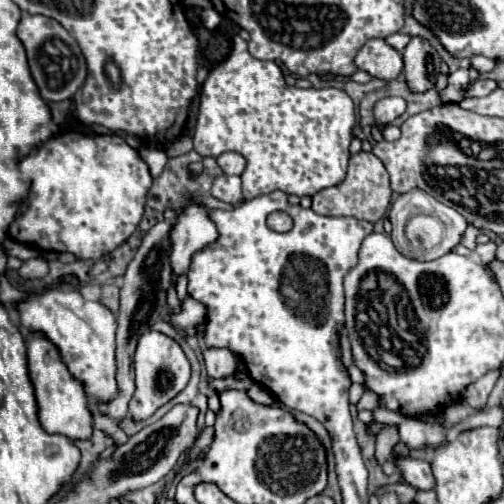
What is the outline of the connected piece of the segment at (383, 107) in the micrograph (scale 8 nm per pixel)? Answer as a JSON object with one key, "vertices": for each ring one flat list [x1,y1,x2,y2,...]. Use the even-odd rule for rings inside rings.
{"vertices":[[386,96,374,104,374,118,380,128,394,122,404,112,406,112,406,100,400,96]]}

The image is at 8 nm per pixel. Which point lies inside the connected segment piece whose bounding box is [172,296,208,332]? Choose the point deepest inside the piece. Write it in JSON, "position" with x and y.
{"position":[194,312]}

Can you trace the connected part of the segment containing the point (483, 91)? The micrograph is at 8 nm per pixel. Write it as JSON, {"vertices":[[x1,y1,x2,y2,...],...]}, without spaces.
{"vertices":[[480,78,480,80,476,80,472,86,470,86,470,90,466,92,466,96,488,96,492,90,496,90,498,88,498,82,496,80,490,80,490,78]]}

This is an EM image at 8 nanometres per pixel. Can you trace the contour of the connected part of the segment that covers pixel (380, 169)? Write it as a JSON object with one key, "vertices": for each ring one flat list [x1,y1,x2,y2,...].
{"vertices":[[362,150,350,156,348,174,340,184,336,184,334,188,320,190,316,196,312,196,312,210,322,216,354,216,368,222,378,222,390,208,390,198,392,198,392,190,386,168,374,156,374,152]]}

